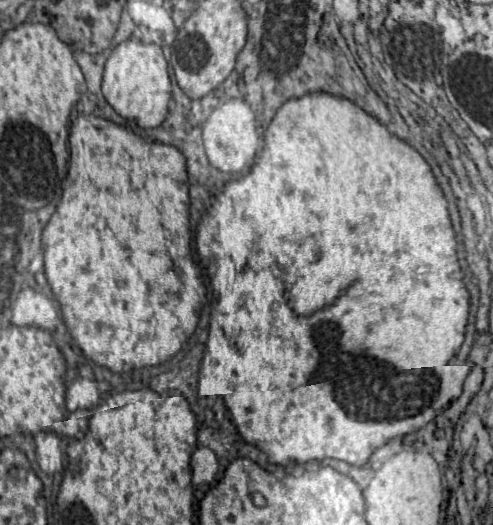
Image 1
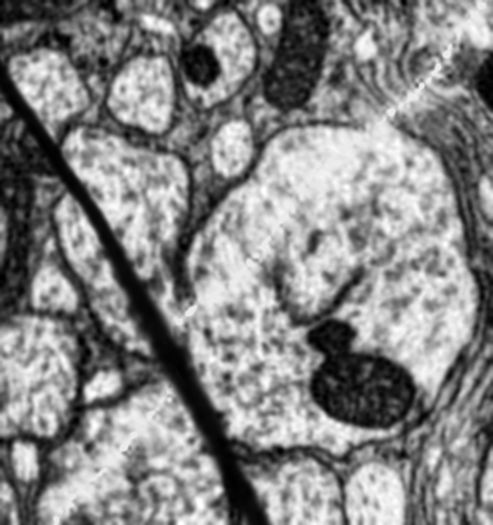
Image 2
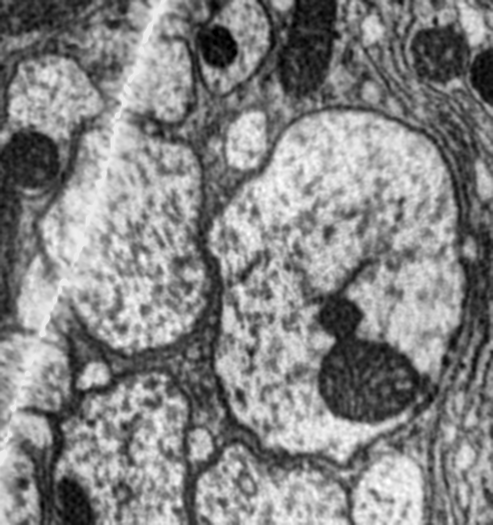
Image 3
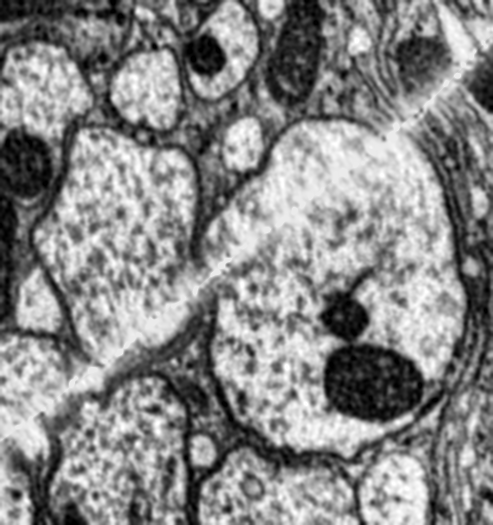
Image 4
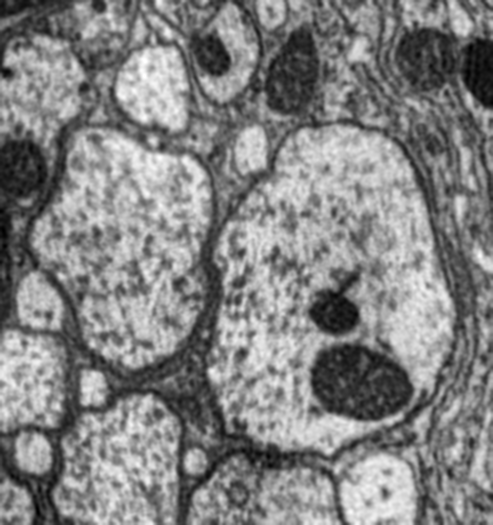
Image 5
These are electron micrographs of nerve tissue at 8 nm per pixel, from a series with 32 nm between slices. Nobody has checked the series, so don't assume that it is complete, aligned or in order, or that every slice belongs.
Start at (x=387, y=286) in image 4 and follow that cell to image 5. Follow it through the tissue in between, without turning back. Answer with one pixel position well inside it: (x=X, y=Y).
(x=331, y=297)

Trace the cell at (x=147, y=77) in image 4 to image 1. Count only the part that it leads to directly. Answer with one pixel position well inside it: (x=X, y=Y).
(x=138, y=83)

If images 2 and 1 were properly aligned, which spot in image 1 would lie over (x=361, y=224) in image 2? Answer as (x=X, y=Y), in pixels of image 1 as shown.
(x=361, y=238)

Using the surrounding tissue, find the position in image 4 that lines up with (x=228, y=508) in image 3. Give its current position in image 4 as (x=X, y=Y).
(x=234, y=513)

